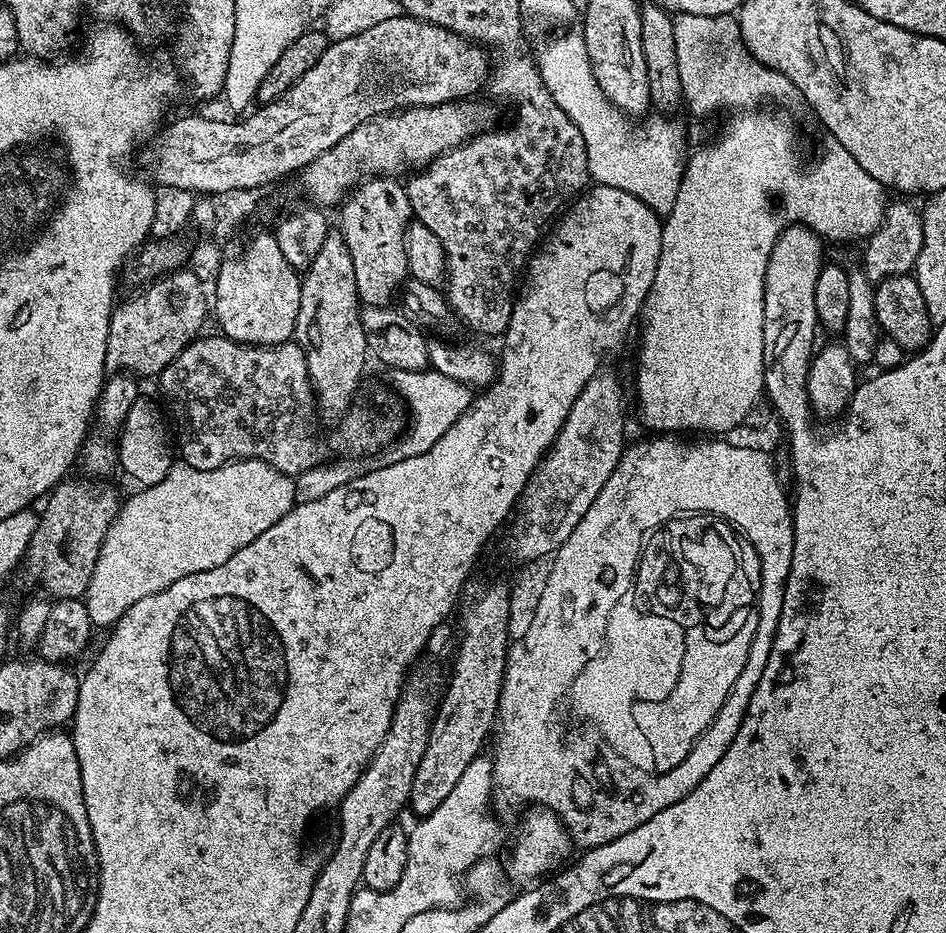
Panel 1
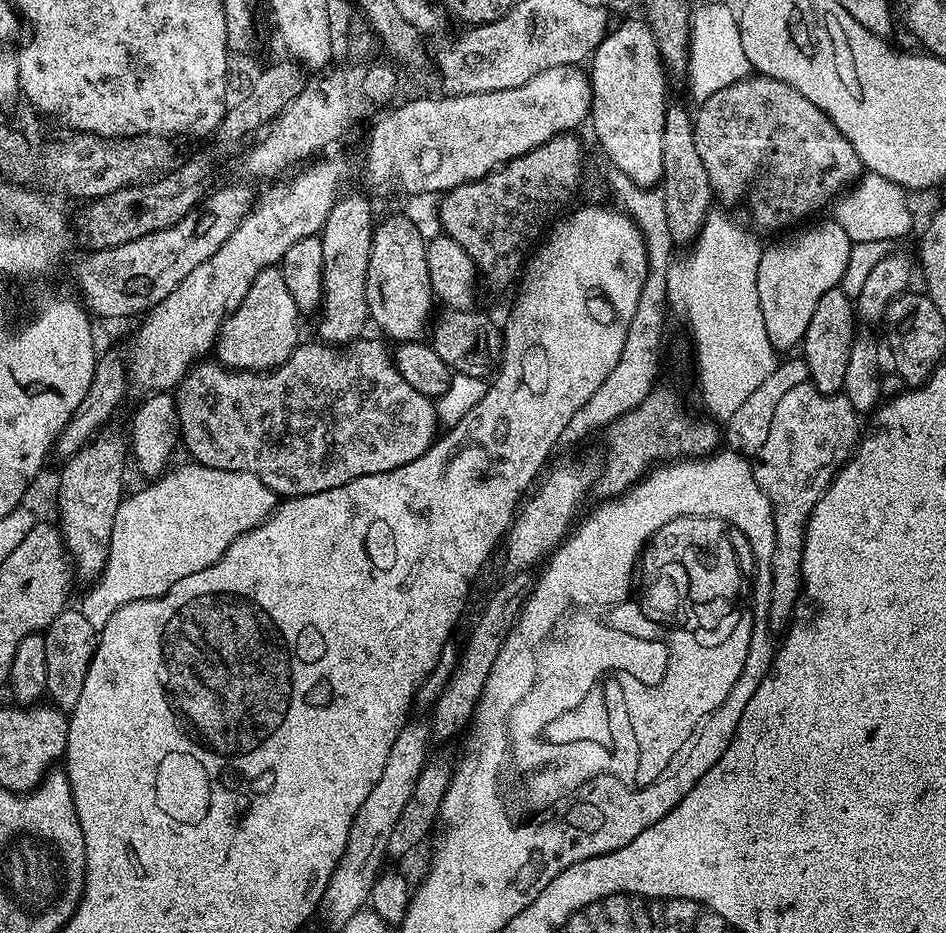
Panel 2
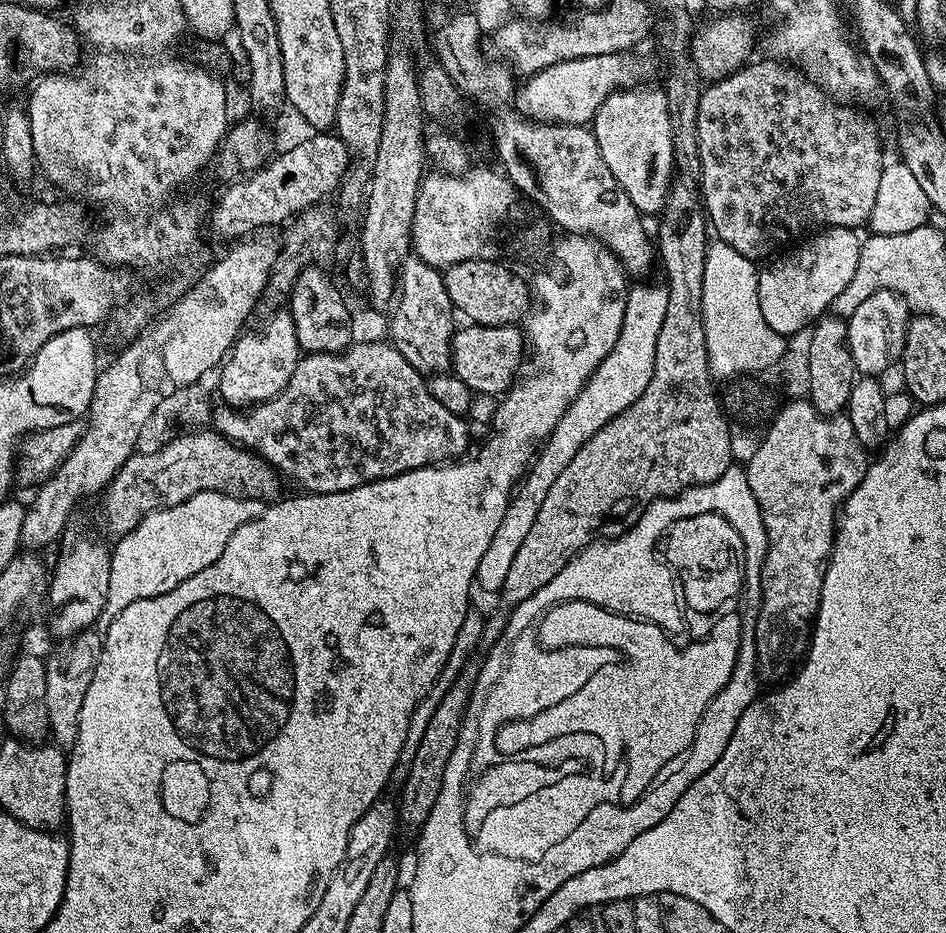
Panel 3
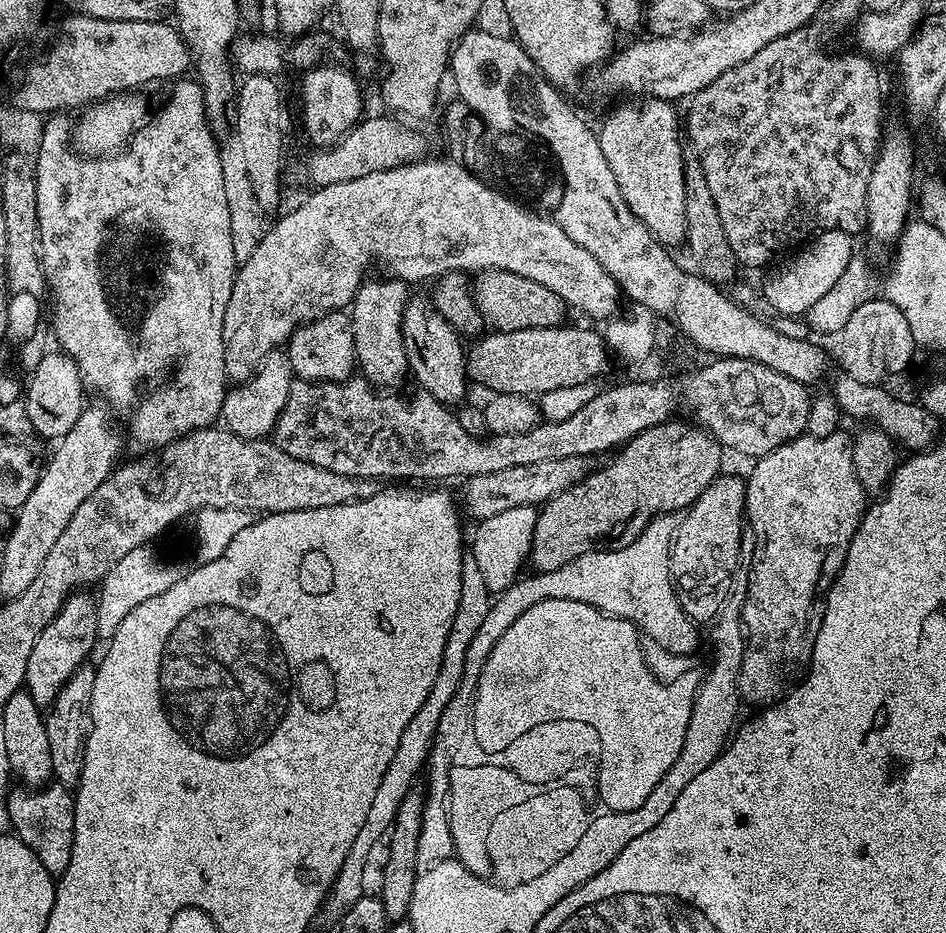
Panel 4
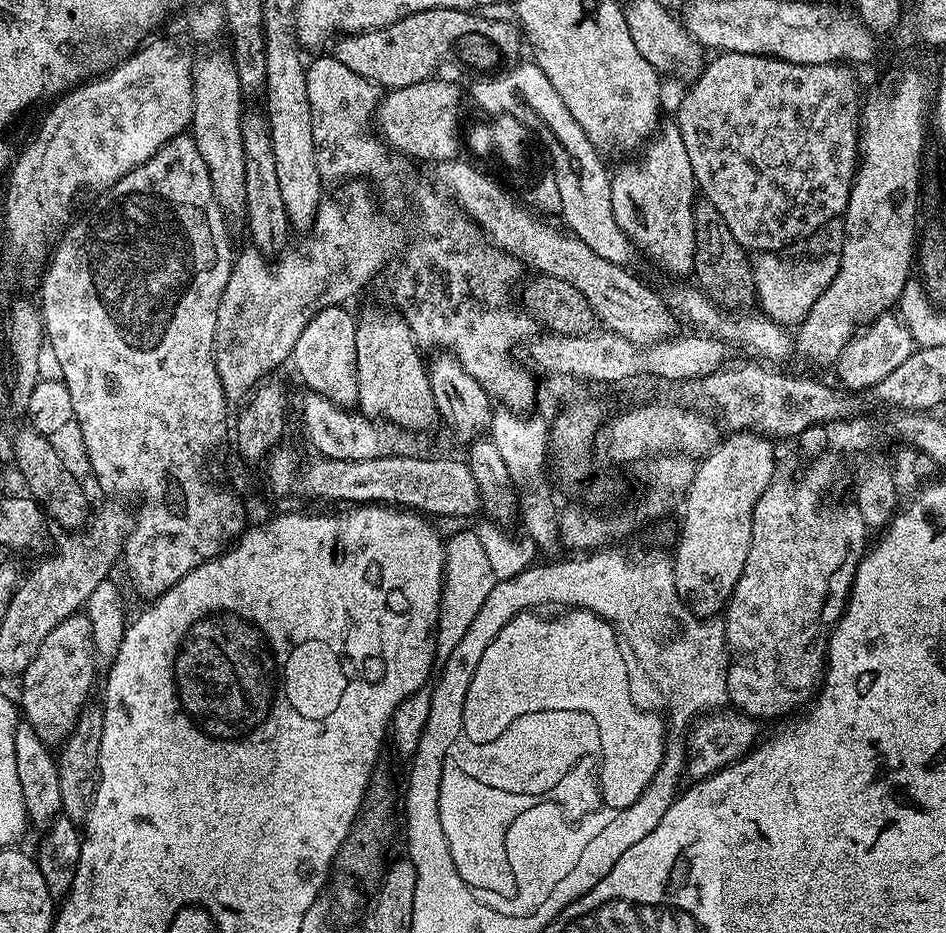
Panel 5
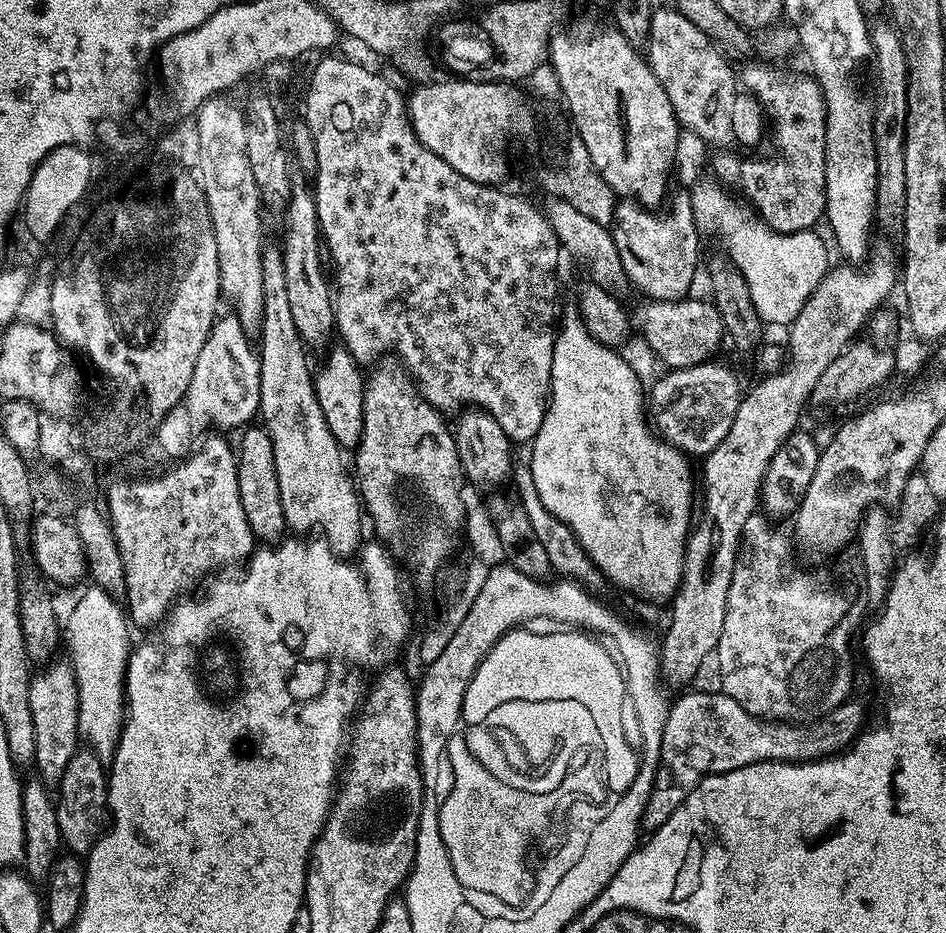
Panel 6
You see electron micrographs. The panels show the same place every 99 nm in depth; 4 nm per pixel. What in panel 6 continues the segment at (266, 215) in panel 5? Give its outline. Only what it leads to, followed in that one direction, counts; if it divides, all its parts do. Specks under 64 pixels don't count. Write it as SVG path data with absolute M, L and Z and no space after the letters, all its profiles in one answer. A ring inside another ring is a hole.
M266 242L262 246L262 270L264 277L262 278L262 286L264 287L264 317L258 329L260 335L260 349L258 355L260 358L260 411L259 415L264 416L262 426L270 434L270 442L274 446L274 470L278 470L278 490L282 498L282 514L286 518L288 528L296 531L296 534L308 534L311 528L321 528L323 539L327 540L328 547L341 558L348 558L361 547L360 540L360 516L362 520L362 501L358 495L357 485L354 483L353 477L350 475L350 468L344 465L342 449L340 443L334 438L334 434L330 434L330 430L326 426L326 418L322 414L322 406L318 406L318 398L316 397L316 386L314 383L314 372L310 367L308 369L308 356L304 339L298 334L298 326L294 326L294 314L290 314L290 301L286 299L286 270L284 269L284 253L279 243L272 244Z

